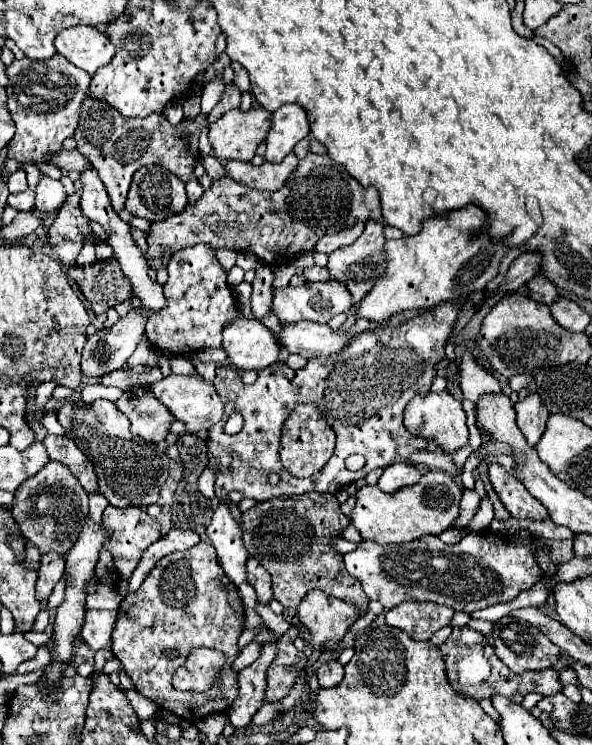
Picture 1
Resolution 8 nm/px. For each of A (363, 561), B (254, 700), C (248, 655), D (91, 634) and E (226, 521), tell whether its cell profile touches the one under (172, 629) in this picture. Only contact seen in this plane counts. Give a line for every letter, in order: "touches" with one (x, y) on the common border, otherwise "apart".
A: apart
B: touches (237, 693)
C: touches (234, 660)
D: touches (112, 629)
E: touches (220, 564)

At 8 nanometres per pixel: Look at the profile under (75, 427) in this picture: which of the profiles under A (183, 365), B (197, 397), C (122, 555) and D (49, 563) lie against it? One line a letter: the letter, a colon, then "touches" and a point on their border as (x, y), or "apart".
A: apart
B: apart
C: touches (126, 506)
D: apart

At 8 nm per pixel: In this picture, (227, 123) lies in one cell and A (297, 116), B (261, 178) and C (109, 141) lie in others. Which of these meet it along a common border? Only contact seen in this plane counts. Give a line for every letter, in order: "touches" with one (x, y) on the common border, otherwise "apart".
A: touches (269, 127)
B: touches (236, 159)
C: touches (222, 115)

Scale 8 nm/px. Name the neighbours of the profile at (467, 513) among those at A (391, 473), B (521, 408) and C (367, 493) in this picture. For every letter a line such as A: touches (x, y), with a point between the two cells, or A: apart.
A: apart
B: apart
C: touches (459, 506)

